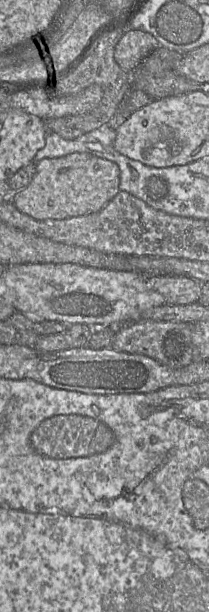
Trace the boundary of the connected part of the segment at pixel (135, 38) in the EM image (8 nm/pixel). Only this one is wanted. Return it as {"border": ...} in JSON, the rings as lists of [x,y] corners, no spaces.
{"border":[[[127,29],[115,46],[114,59],[124,71],[133,71],[145,57],[160,47],[152,34],[139,29]]]}

